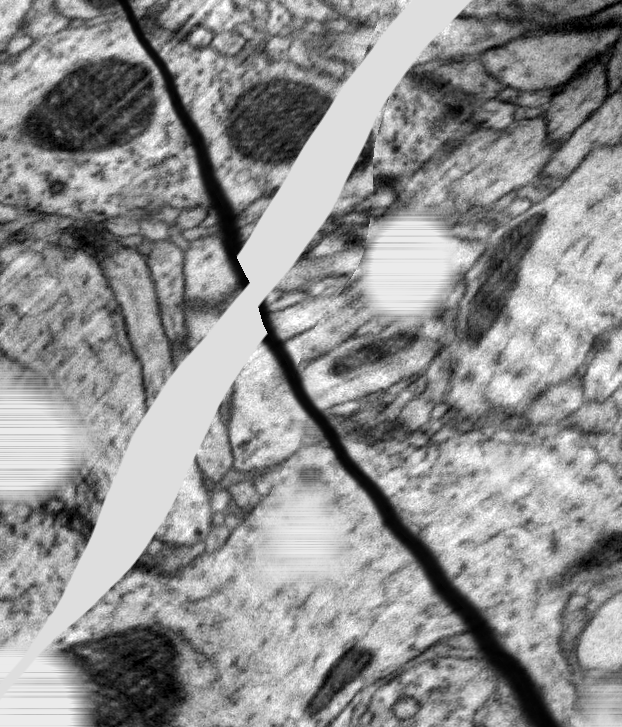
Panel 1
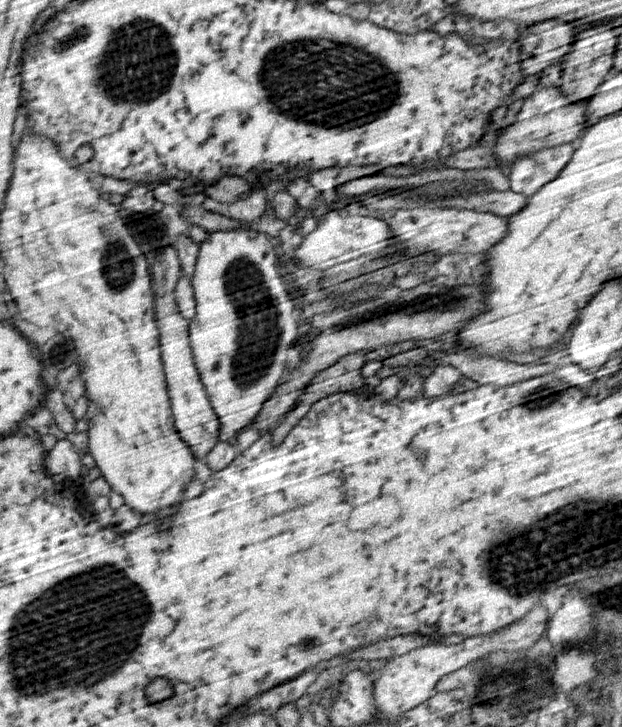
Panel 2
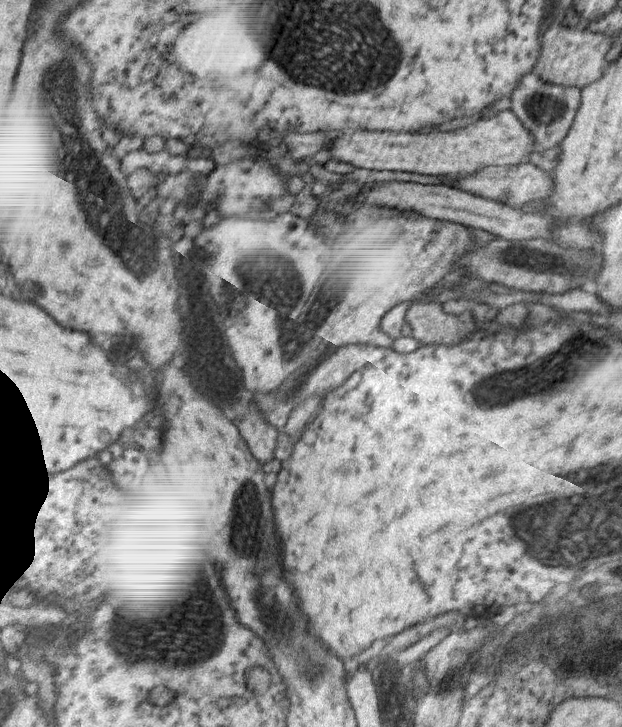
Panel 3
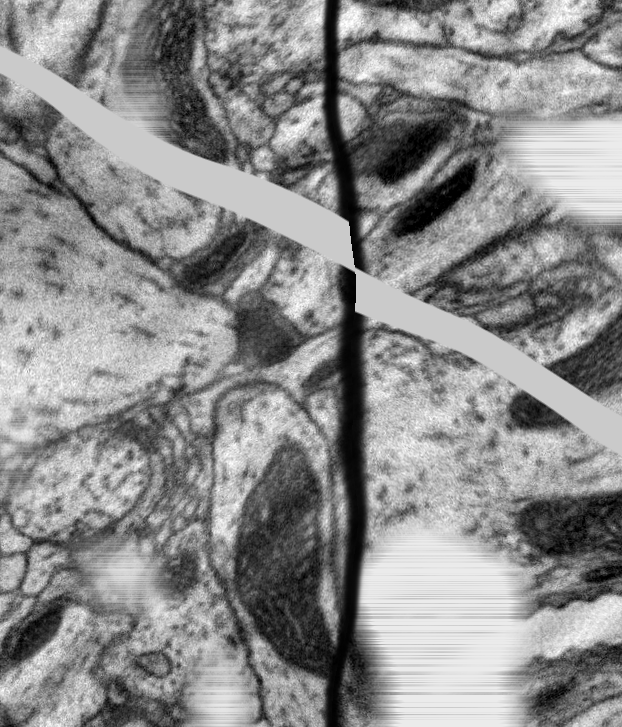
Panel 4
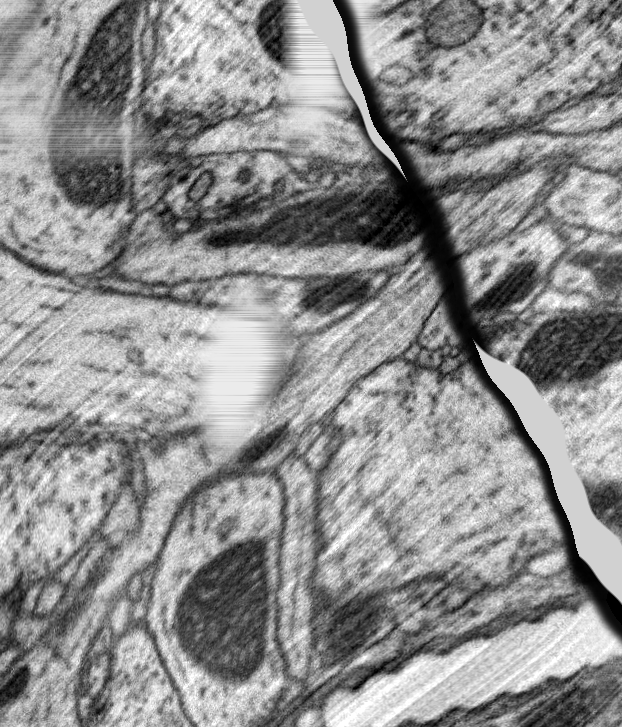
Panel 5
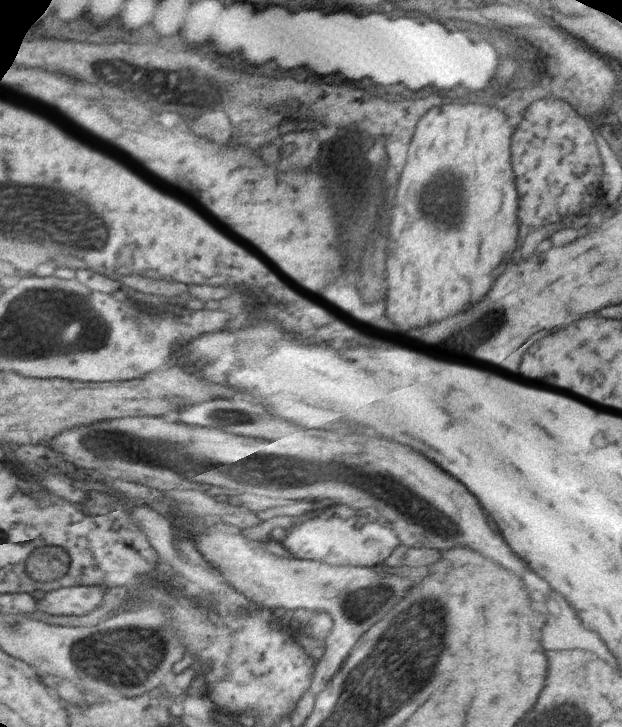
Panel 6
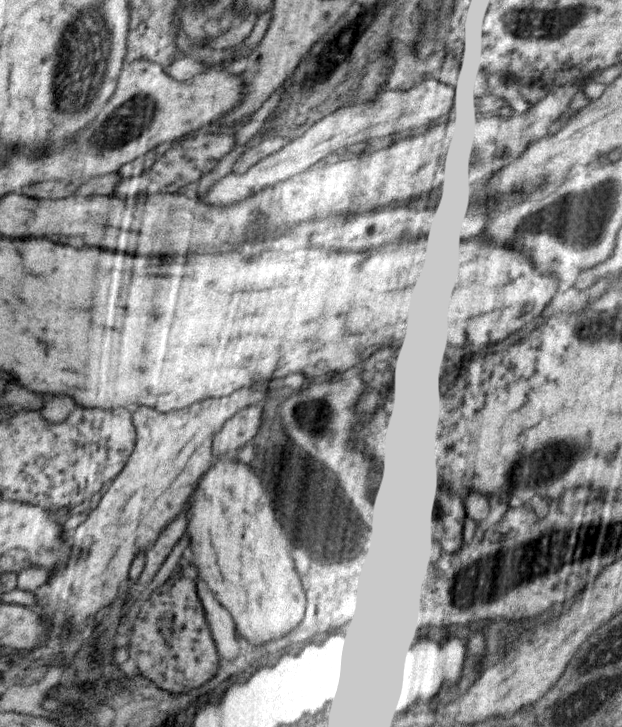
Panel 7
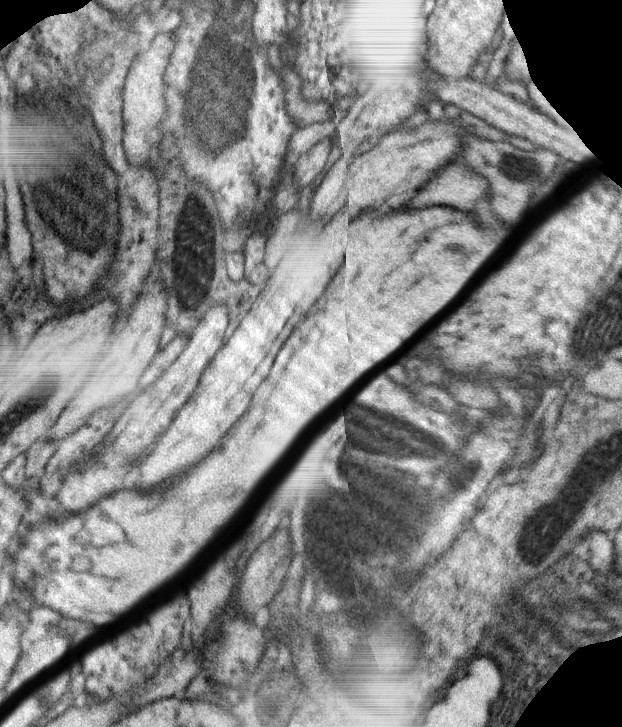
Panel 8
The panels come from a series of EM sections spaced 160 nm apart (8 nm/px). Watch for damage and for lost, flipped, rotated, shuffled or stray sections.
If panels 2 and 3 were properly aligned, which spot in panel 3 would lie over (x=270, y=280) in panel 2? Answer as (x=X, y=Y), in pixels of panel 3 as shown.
(x=281, y=250)

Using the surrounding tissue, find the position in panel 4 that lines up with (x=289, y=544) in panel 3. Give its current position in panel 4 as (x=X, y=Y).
(x=319, y=497)

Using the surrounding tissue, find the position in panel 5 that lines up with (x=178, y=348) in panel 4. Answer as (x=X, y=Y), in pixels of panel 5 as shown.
(x=114, y=366)

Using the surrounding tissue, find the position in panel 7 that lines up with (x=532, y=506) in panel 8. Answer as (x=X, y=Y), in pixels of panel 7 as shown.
(x=468, y=564)

